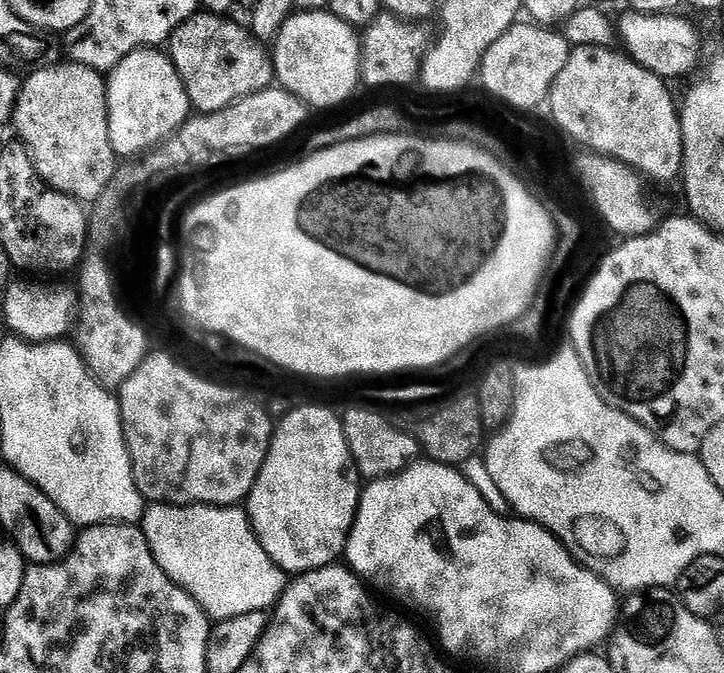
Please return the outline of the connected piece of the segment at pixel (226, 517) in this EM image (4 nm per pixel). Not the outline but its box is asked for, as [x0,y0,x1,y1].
[142,503,290,622]

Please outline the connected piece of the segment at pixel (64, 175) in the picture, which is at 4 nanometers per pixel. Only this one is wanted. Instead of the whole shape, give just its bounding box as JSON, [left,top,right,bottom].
[11,62,118,202]

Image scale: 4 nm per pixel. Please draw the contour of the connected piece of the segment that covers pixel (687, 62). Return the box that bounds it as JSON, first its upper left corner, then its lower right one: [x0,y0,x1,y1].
[618,10,700,82]

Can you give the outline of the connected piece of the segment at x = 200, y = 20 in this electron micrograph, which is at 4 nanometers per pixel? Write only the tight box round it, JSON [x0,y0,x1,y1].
[166,10,276,114]

